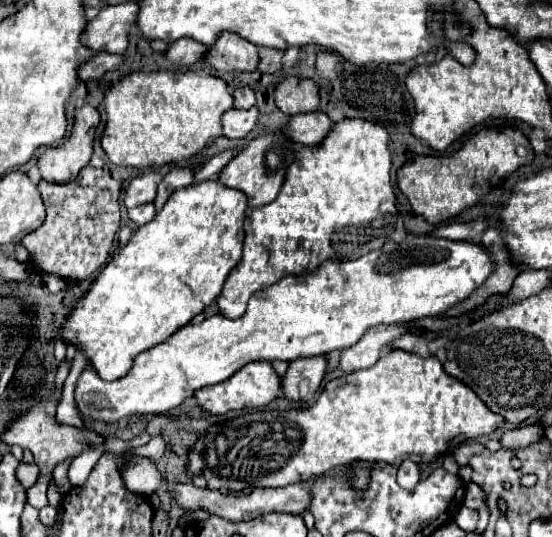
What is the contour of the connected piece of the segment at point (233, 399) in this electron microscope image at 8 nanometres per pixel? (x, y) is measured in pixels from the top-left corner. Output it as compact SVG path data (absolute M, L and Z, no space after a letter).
M259 362L259 364L247 364L247 368L235 372L231 380L225 380L223 384L213 384L207 388L201 388L195 392L197 404L209 412L209 414L225 414L229 410L241 410L241 408L261 408L273 402L281 394L281 376L275 372L275 368L269 362Z

